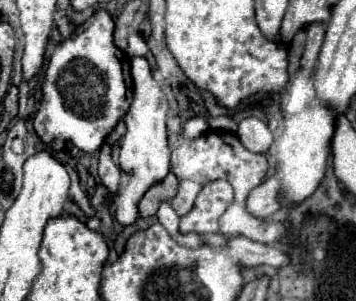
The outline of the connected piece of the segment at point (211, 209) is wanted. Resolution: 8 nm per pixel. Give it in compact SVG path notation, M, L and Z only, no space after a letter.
M212 181L206 183L204 189L198 193L196 203L188 215L180 219L182 233L216 233L218 231L218 217L230 205L234 193L228 181Z

